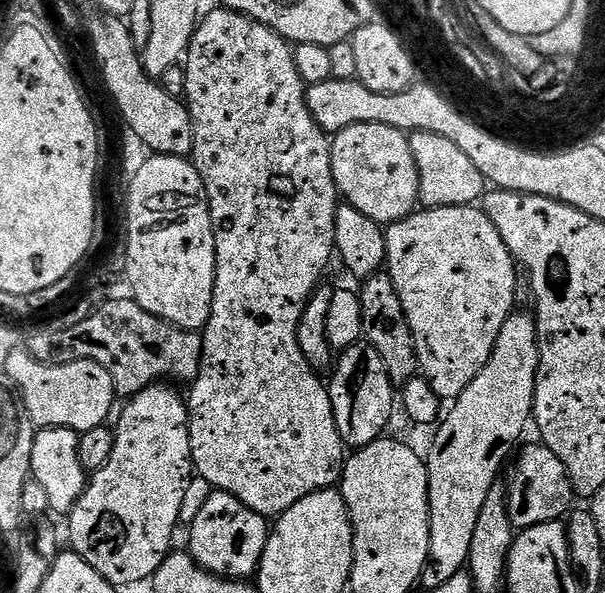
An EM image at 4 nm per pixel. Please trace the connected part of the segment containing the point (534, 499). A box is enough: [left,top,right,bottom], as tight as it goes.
[505,446,573,531]

